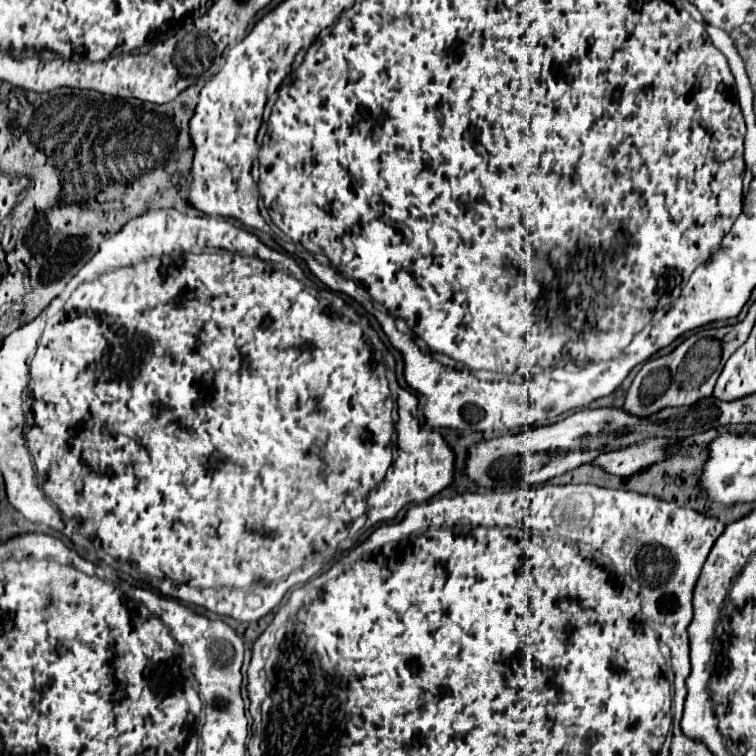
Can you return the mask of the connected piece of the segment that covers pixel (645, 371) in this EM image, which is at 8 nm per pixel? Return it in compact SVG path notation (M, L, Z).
M753 309L749 311L749 315L735 323L735 325L727 325L727 327L711 327L711 329L699 329L693 331L685 341L683 347L681 343L667 355L649 359L641 371L637 373L637 377L633 379L633 385L627 391L627 399L623 409L633 413L633 415L651 415L663 407L675 407L675 405L693 405L699 399L707 397L713 393L715 381L725 365L725 361L733 355L733 351L745 343L751 327L755 323L755 315Z

